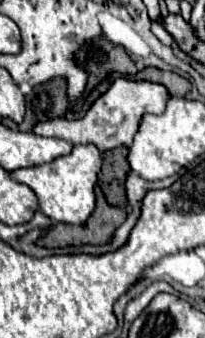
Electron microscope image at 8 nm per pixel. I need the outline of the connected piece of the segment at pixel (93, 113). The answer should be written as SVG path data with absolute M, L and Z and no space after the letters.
M119 77L105 95L101 95L93 107L85 113L85 117L81 117L79 121L67 121L65 117L61 119L51 119L51 121L43 121L37 123L33 133L41 135L41 137L57 137L57 139L65 139L73 145L85 145L91 143L95 147L99 147L99 151L109 151L121 145L131 145L135 131L139 127L139 119L145 113L157 113L161 115L165 111L169 93L163 85L157 83L149 83L149 81L131 81L125 77Z

